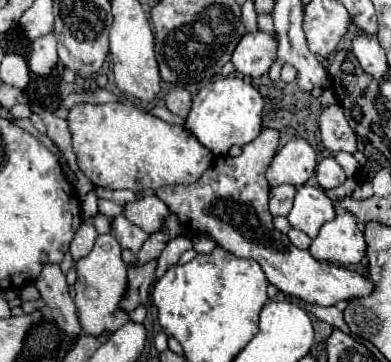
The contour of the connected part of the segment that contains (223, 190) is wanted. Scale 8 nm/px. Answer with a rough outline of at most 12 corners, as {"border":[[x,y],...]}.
{"border":[[265,128],[201,180],[155,194],[185,230],[257,260],[319,306],[369,296],[369,278],[315,260],[273,228]]}

